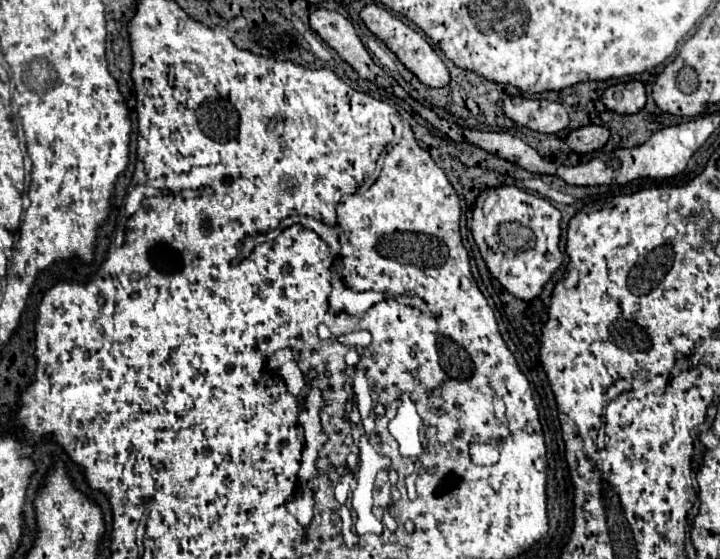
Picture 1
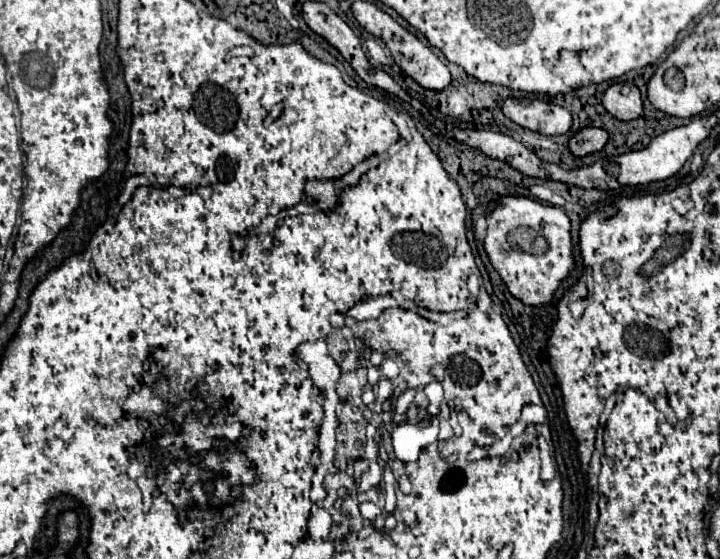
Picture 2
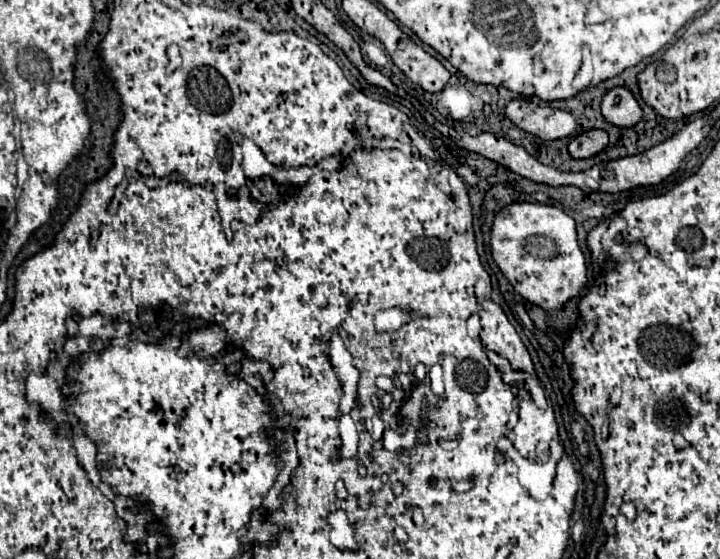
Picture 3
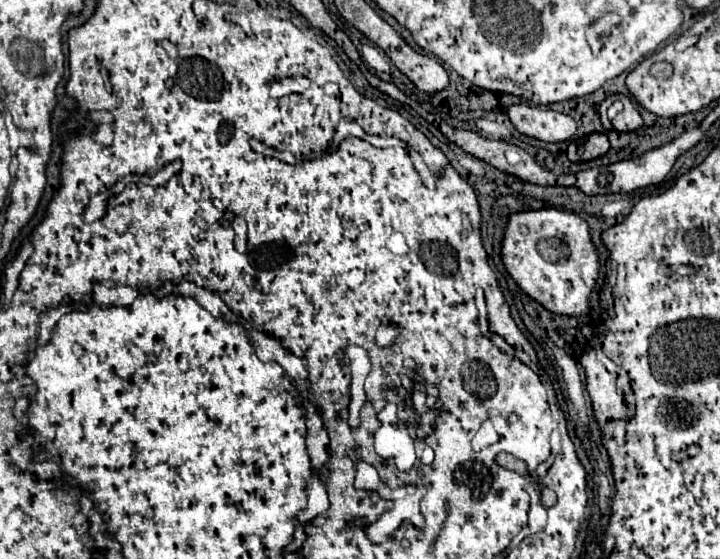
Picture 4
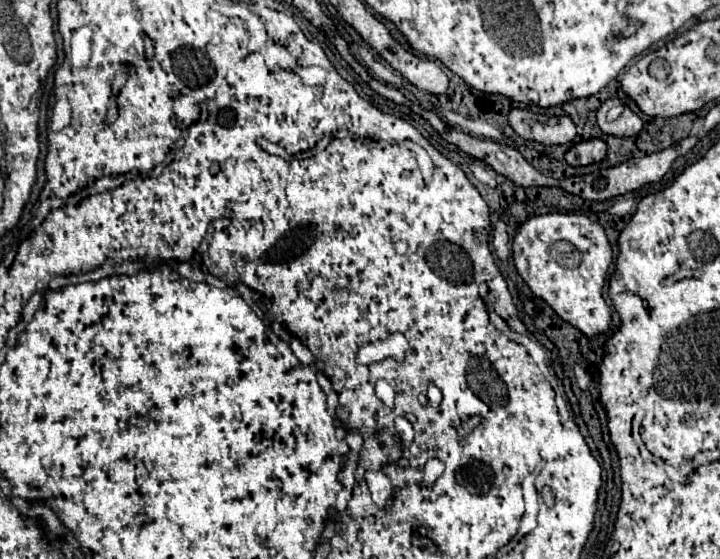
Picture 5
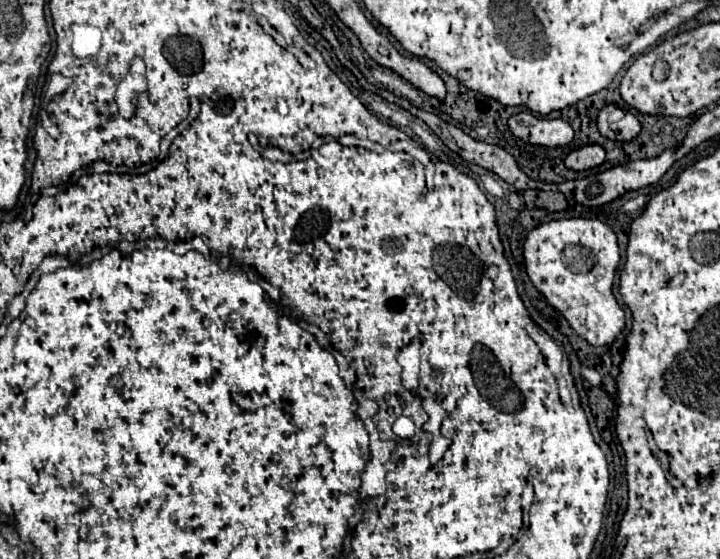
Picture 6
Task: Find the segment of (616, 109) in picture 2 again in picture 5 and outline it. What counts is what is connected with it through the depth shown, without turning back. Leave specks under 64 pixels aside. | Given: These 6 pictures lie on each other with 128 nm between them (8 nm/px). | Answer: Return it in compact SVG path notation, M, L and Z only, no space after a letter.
M606 100L600 110L598 110L598 126L602 128L604 134L612 134L612 136L634 136L642 130L642 120L638 114L634 114L630 108L626 108L622 112L622 116L618 116L614 122L606 120L606 112L608 108L620 104L620 100Z

